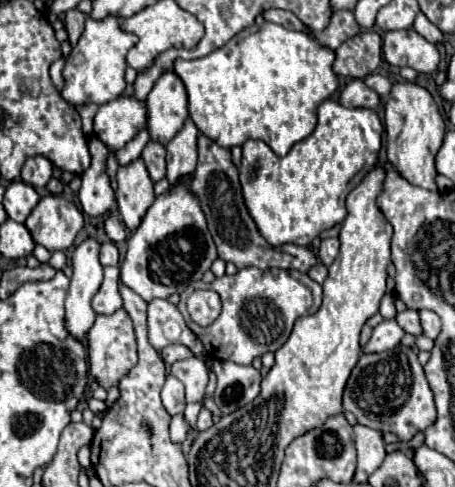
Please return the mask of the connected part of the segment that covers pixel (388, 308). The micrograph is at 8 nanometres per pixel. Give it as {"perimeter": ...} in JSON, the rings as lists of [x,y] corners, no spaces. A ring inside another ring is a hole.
{"perimeter":[[[385,295],[383,299],[381,299],[381,307],[379,307],[379,311],[381,311],[381,315],[385,317],[385,319],[393,319],[395,317],[395,297],[393,295]]]}

